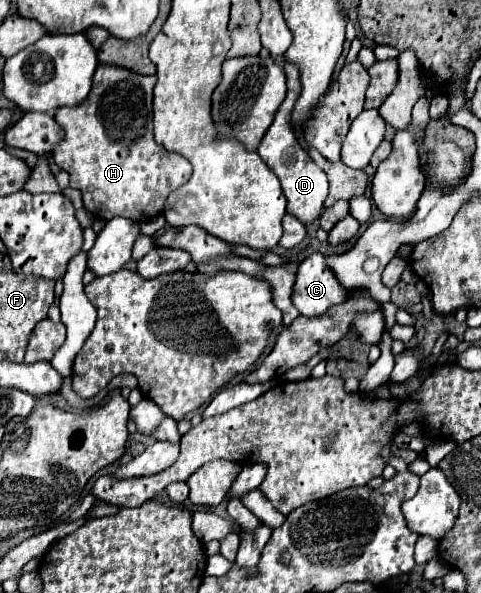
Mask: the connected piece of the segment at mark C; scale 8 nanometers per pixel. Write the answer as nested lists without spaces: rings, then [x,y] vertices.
[[[312,253],[300,263],[292,291],[292,303],[304,317],[318,317],[332,305],[338,305],[346,299],[348,289],[344,289],[334,271],[330,271],[326,255]]]

